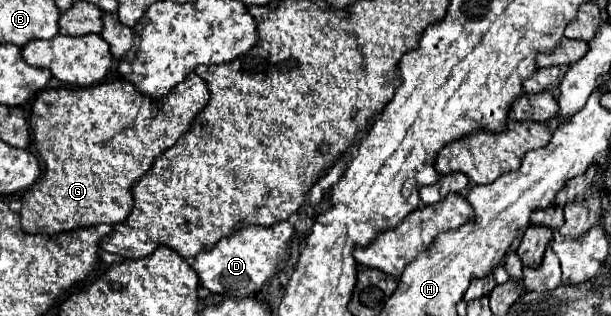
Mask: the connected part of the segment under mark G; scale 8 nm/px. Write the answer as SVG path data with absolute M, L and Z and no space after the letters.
M188 74L168 96L160 100L150 100L134 92L132 84L124 80L102 82L88 88L46 88L36 94L32 100L30 130L38 154L44 160L44 174L40 174L38 184L28 188L22 196L22 208L18 212L22 230L28 234L54 236L80 226L122 224L134 204L130 196L130 184L144 176L154 158L170 148L174 140L182 136L182 132L186 132L190 120L206 106L206 100L210 100L206 82L196 74Z

